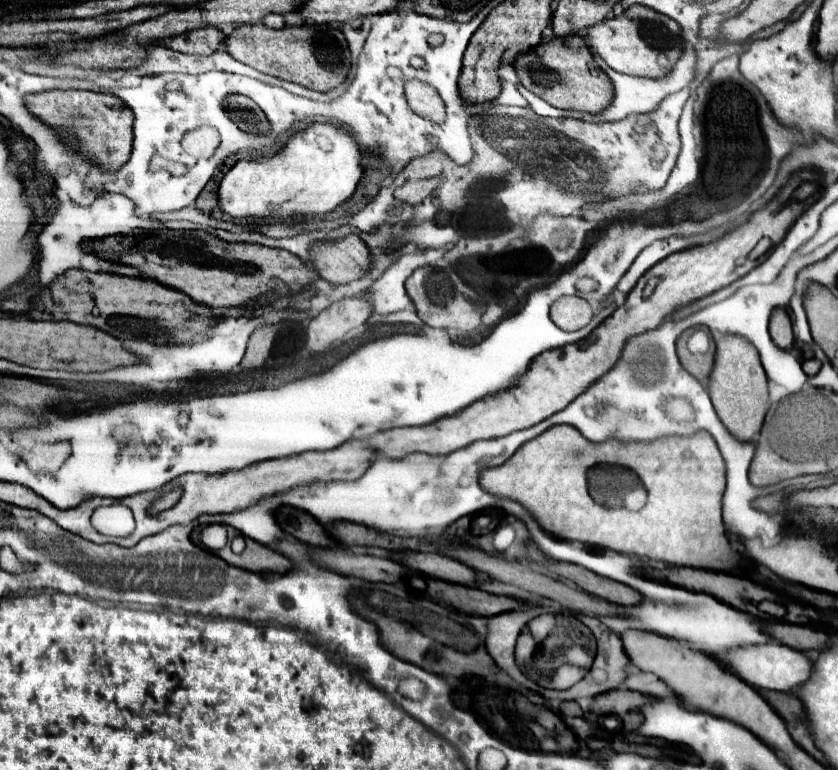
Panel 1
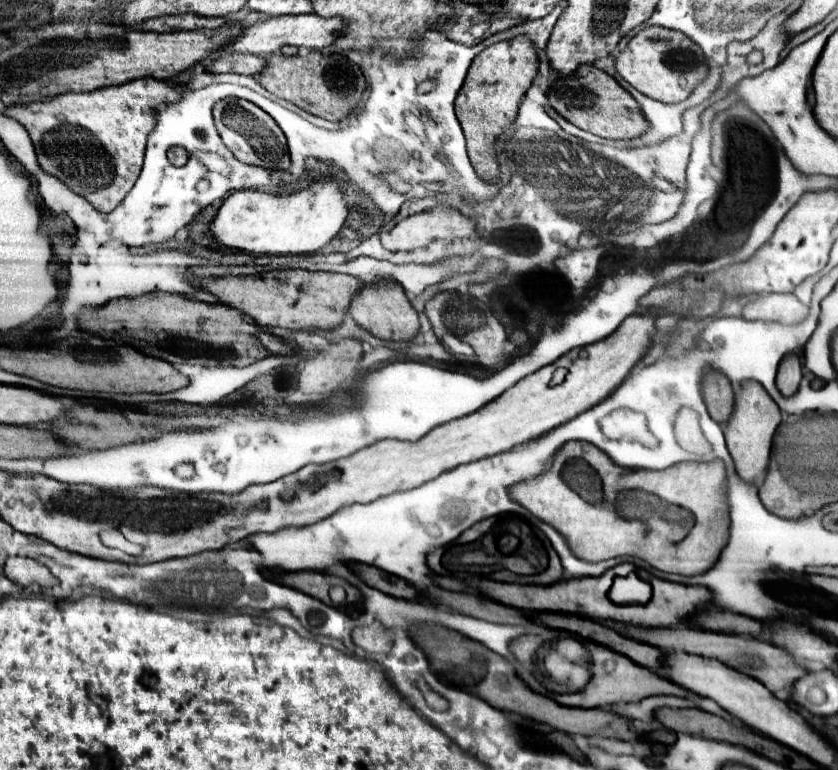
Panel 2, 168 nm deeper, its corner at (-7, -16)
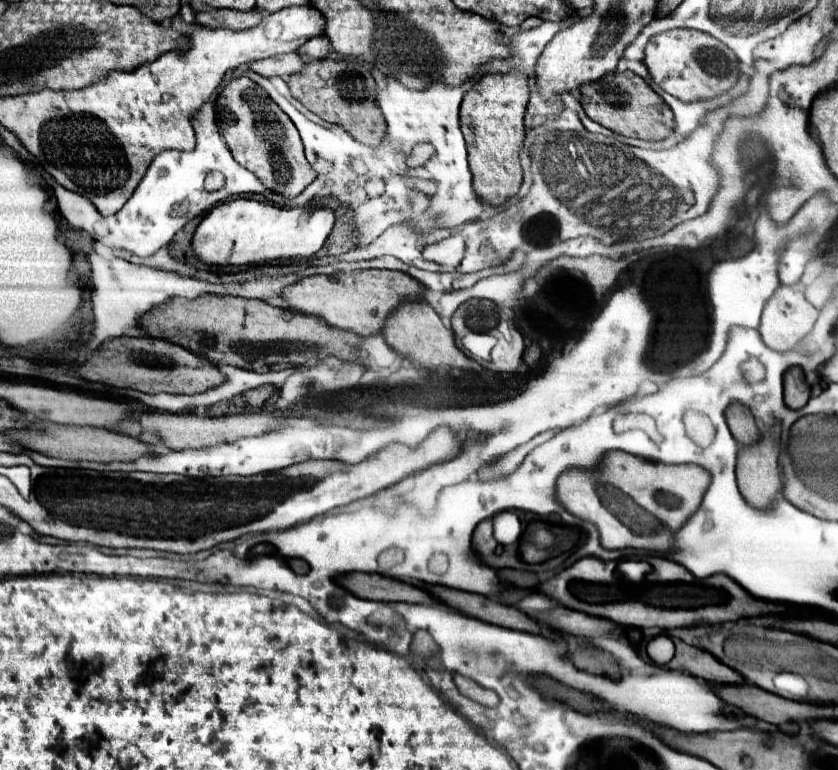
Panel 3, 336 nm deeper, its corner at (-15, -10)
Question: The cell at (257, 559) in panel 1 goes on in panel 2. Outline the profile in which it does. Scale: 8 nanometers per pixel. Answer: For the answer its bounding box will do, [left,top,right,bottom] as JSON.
[263,568,359,604]

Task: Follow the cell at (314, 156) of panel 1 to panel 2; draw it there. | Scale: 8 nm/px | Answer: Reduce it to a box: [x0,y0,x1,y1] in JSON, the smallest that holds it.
[211,176,349,254]

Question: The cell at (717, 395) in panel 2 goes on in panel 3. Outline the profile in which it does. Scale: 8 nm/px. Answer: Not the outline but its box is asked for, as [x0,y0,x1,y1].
[727,404,761,446]

